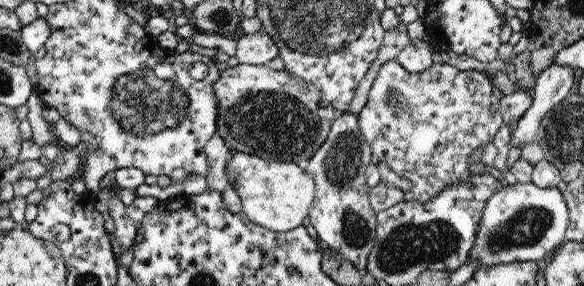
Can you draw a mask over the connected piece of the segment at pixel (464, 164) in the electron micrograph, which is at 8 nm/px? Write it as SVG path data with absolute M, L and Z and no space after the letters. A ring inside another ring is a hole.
M397 61L381 65L373 82L367 103L358 113L361 133L369 142L372 155L397 176L413 183L412 193L419 203L427 203L440 191L451 186L469 183L473 176L489 175L487 171L473 174L468 168L468 158L475 147L491 143L497 130L504 124L500 112L500 99L496 97L487 78L481 71L460 71L448 64L433 65L422 73L410 73Z

